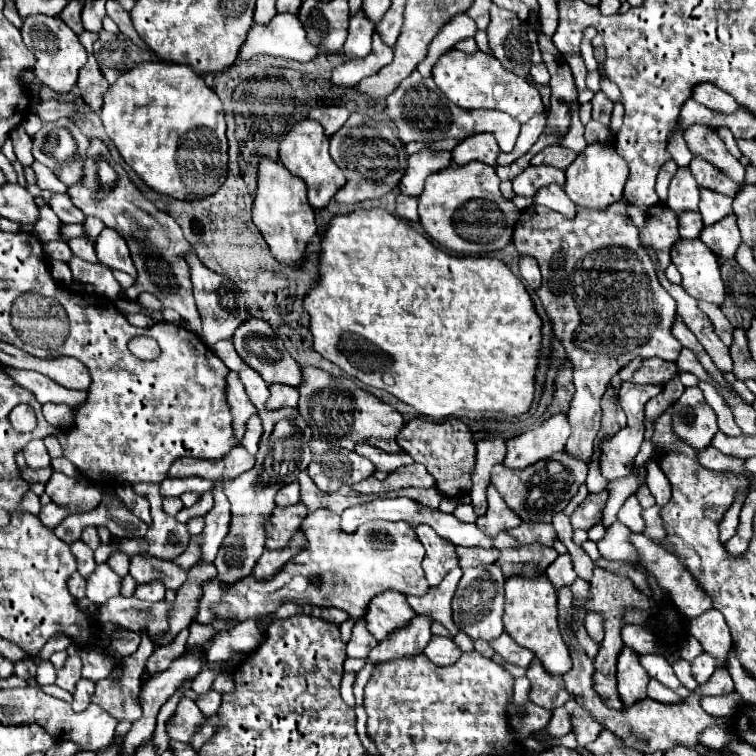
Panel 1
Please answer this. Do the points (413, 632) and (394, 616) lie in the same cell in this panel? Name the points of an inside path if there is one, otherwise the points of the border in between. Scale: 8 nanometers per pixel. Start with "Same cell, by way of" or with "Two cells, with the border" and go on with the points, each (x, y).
Two cells, with the border (379, 642), (381, 642), (382, 639), (385, 639), (389, 634), (395, 632), (395, 630), (405, 627), (417, 614)

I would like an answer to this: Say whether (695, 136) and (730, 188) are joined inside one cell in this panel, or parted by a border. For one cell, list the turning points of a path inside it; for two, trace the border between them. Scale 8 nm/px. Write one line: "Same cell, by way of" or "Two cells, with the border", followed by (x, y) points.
Two cells, with the border (693, 154), (701, 155), (701, 158), (715, 165), (720, 171), (723, 171), (723, 174), (731, 177), (741, 186)

